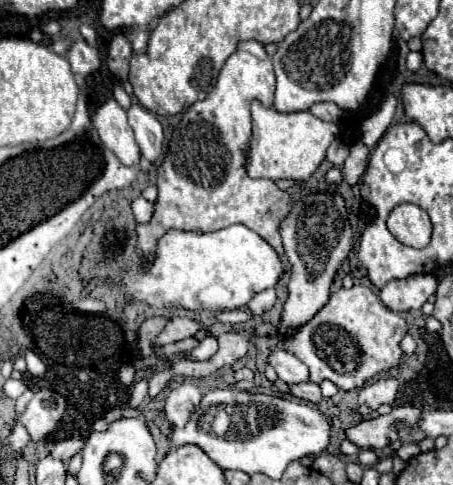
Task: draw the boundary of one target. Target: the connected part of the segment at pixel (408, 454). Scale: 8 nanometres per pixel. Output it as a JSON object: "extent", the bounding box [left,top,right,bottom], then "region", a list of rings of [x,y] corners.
{"extent":[393,443,420,461],"region":[[[404,443],[398,450],[396,450],[393,458],[400,458],[404,461],[407,461],[409,458],[412,458],[414,455],[416,456],[419,453],[420,449],[417,443]]]}

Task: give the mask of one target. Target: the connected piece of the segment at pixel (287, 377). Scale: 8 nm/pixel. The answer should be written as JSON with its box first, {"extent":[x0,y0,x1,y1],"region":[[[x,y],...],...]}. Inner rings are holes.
{"extent":[267,346,309,384],"region":[[[279,346],[271,348],[267,358],[283,382],[297,384],[297,382],[309,380],[309,370],[305,368],[305,364],[301,364],[301,360],[297,360],[297,356],[287,352],[285,348],[279,348]]]}

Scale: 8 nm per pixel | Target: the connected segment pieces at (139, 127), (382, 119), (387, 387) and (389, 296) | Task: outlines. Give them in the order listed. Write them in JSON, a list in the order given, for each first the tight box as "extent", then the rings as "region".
[{"extent":[127,104,163,164],"region":[[[133,104],[127,110],[127,116],[129,116],[129,124],[135,132],[135,140],[141,148],[143,156],[151,164],[155,164],[163,152],[163,128],[161,128],[159,120],[155,118],[155,114],[147,112],[139,104]]]},{"extent":[361,96,399,146],"region":[[[385,96],[385,100],[377,106],[377,110],[363,120],[363,124],[361,124],[361,140],[367,146],[375,146],[379,142],[379,138],[387,132],[391,120],[393,120],[397,104],[399,102],[397,102],[395,96]]]},{"extent":[359,376,401,410],"region":[[[383,376],[383,378],[375,378],[375,382],[367,382],[361,390],[359,390],[359,404],[369,406],[373,410],[377,410],[381,404],[391,404],[397,396],[401,388],[401,382],[393,376]]]},{"extent":[381,274,437,312],"region":[[[413,274],[401,280],[391,280],[381,288],[381,300],[393,312],[419,310],[437,290],[437,278],[431,274]]]}]

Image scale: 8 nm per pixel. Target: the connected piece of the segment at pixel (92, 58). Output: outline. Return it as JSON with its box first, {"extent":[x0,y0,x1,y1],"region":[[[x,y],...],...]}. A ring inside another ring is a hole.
{"extent":[69,38,101,76],"region":[[[79,38],[71,48],[69,48],[69,64],[71,64],[71,70],[73,74],[81,74],[81,76],[89,76],[93,72],[99,70],[101,66],[101,60],[99,60],[99,52],[89,46],[83,38]]]}

